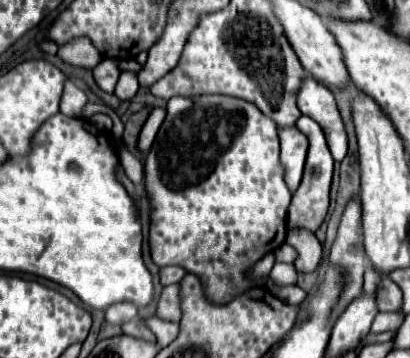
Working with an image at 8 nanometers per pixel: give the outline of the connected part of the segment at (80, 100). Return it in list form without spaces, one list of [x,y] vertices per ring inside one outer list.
[[[67,79],[60,100],[60,112],[70,118],[82,118],[84,106],[88,103],[88,97],[83,90],[74,86],[73,81]]]

